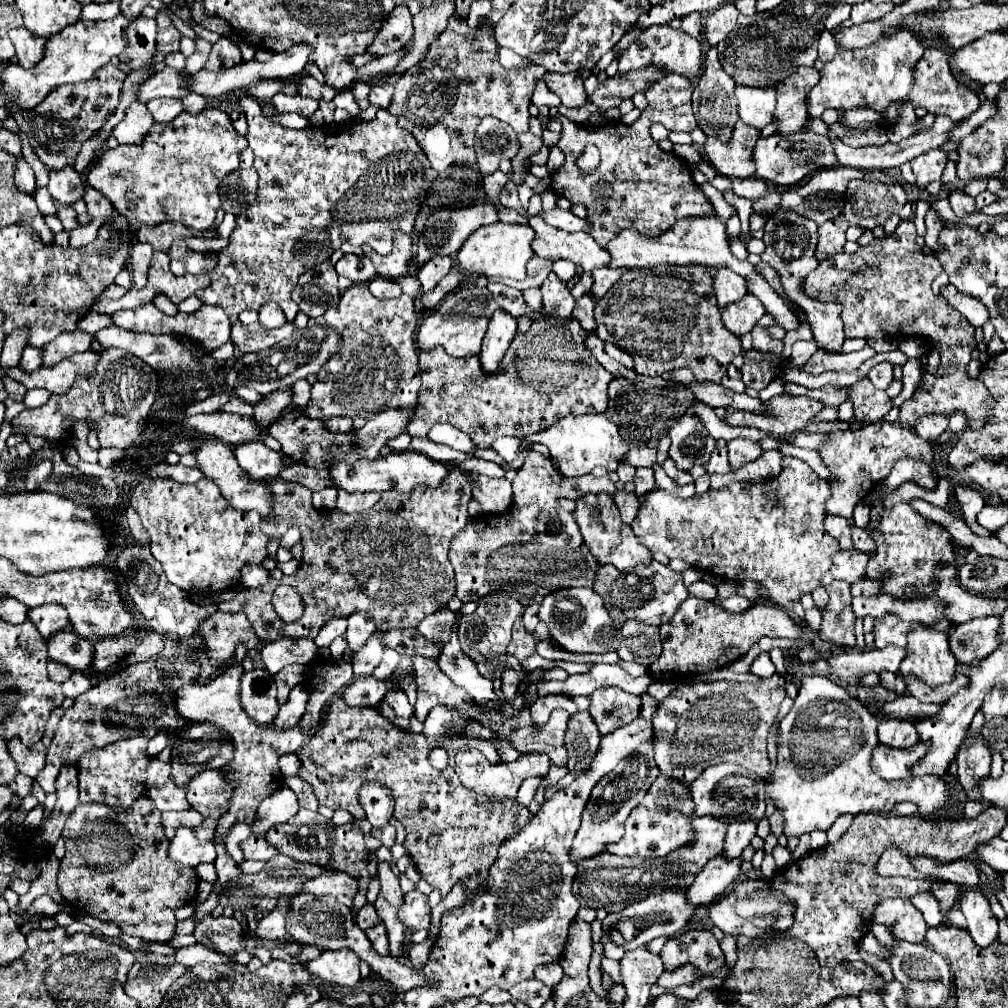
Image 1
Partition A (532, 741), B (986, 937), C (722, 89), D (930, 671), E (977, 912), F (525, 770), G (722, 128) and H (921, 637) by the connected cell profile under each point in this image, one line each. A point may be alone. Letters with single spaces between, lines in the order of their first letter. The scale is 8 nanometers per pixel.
A
B E
C G
D H
F

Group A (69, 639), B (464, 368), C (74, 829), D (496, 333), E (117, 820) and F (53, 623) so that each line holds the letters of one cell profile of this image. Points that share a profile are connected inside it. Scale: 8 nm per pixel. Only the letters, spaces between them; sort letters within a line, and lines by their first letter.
A
B
C E
D
F

